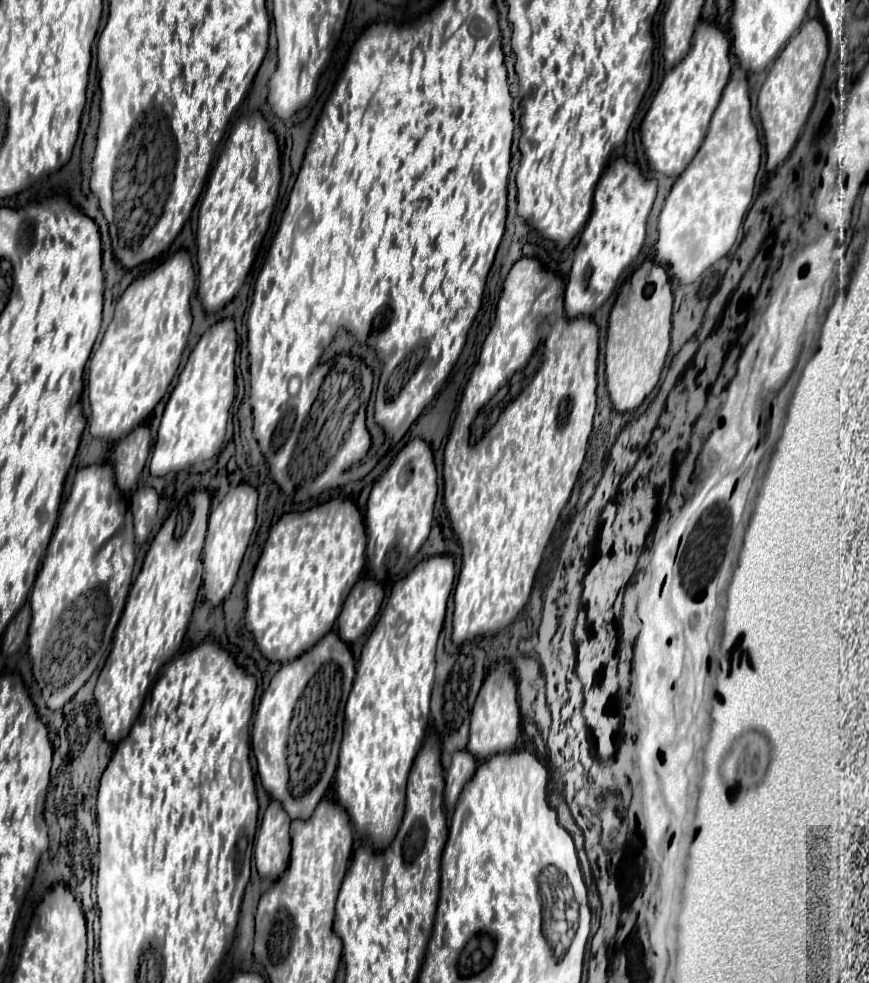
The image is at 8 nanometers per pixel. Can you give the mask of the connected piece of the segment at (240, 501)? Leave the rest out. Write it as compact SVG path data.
M240 483L236 489L228 491L228 495L218 503L218 507L211 509L206 543L202 551L204 570L200 596L212 607L222 605L222 601L230 595L238 579L238 569L242 565L246 547L250 543L250 535L256 525L256 503L258 503L256 489L246 483Z

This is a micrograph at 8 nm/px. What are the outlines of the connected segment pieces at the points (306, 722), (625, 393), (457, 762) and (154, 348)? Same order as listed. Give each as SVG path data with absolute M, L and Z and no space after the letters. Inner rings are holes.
M330 631L320 643L316 643L316 647L312 647L312 651L306 651L300 659L294 659L292 663L284 663L282 669L272 677L270 687L260 699L252 731L252 749L258 761L258 775L268 795L282 803L290 819L308 819L334 779L338 765L338 749L342 741L344 707L354 681L354 673L356 663L348 645L340 641L340 637L334 631ZM320 671L324 671L326 673L324 677L328 677L328 689L324 687L324 683L318 681L308 685L314 673ZM306 691L312 693L308 697L310 703L302 703L302 707L304 705L308 707L306 713L292 715L300 695ZM288 723L290 723L290 741L288 741ZM288 767L290 767L290 791L288 791Z
M644 261L618 293L608 323L606 385L614 409L620 413L640 407L660 379L670 349L672 301L668 273L654 261Z
M456 751L452 755L452 767L446 773L446 791L444 791L444 805L452 813L456 807L456 801L464 789L464 785L474 777L476 773L476 757L468 751Z
M178 251L124 291L102 345L90 359L90 433L94 437L120 441L142 425L164 397L188 343L192 325L190 295L194 283L196 275L192 259L186 251Z

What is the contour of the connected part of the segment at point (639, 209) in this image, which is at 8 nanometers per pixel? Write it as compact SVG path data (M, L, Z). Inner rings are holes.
M614 161L598 181L594 209L584 227L582 239L574 251L572 271L568 275L564 309L570 319L592 317L596 309L612 295L622 271L638 257L646 239L646 219L656 199L656 181L634 175L628 163Z

